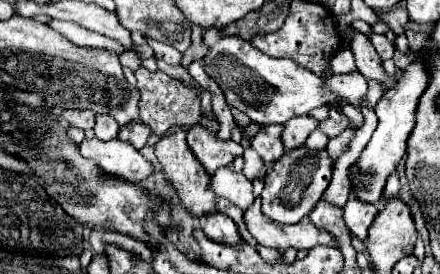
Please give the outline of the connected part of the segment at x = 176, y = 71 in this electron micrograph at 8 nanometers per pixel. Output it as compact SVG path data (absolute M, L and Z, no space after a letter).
M158 62L158 68L160 70L164 70L164 72L168 72L172 78L178 78L178 80L184 80L184 82L188 82L188 84L192 84L192 86L196 86L200 92L204 92L204 88L200 88L192 78L190 78L190 72L184 68L184 66L168 66L166 62Z

